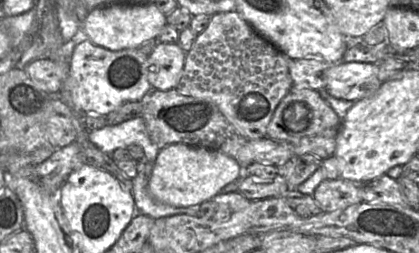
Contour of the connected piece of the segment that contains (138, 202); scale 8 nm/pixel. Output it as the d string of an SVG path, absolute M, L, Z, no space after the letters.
M138 172L132 179L133 182L133 197L137 213L144 214L157 219L160 217L186 214L197 216L201 204L195 204L186 207L172 206L154 199L148 190L148 179L143 172Z

